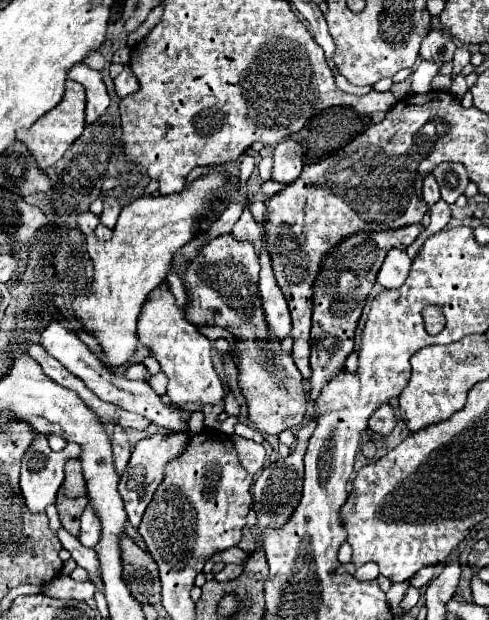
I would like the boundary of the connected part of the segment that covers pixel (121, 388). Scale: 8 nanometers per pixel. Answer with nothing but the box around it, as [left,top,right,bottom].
[40,321,188,431]

